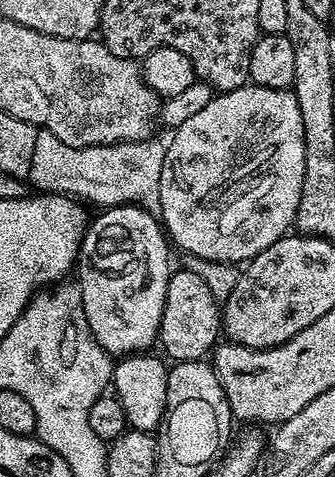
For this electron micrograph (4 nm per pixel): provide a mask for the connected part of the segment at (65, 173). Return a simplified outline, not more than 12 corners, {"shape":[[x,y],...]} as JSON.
{"shape":[[40,129],[27,179],[155,215],[153,145],[75,148]]}

